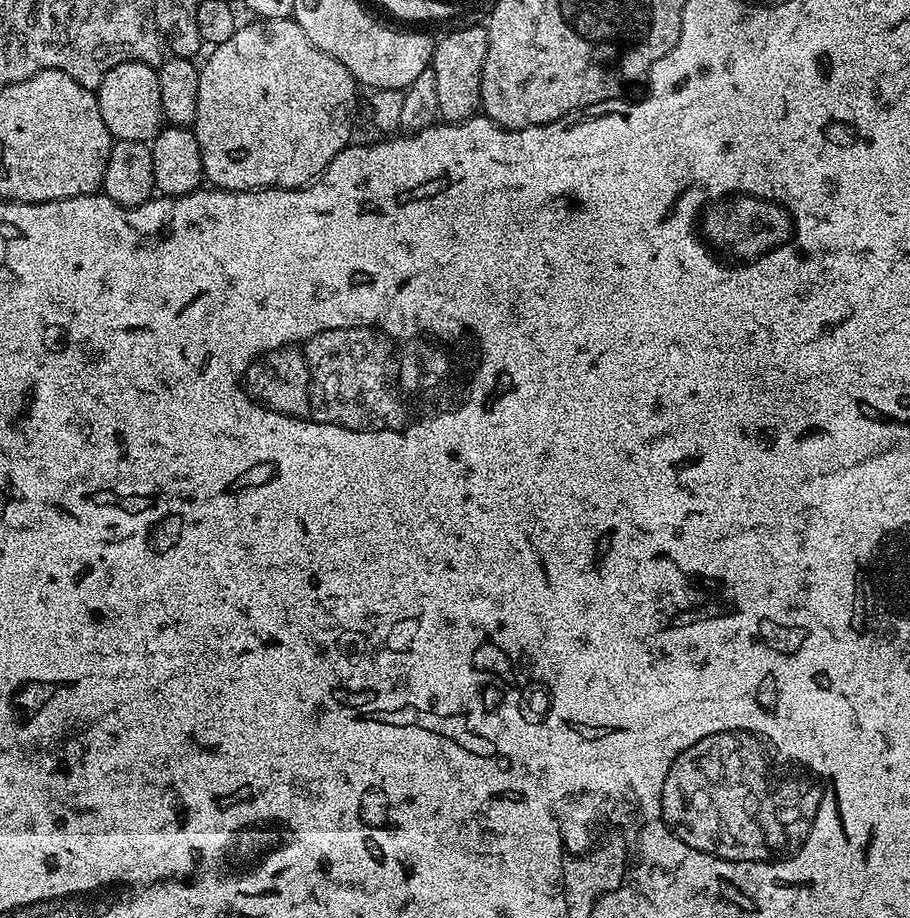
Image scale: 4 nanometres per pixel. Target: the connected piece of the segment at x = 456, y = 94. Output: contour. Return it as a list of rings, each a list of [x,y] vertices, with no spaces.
[[[456,28],[435,41],[430,70],[438,82],[439,117],[445,123],[462,123],[480,108],[480,87],[488,49],[488,29]]]

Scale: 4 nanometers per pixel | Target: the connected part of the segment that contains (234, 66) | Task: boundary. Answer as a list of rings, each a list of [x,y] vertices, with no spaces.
[[[256,18],[253,24],[241,23],[226,42],[215,45],[208,57],[203,57],[204,64],[199,65],[200,77],[198,78],[198,114],[194,131],[198,138],[198,150],[202,150],[202,166],[204,167],[204,178],[209,185],[224,189],[225,192],[254,192],[257,188],[303,188],[312,183],[317,176],[321,176],[330,166],[330,162],[347,148],[352,136],[352,115],[356,112],[356,91],[358,85],[356,80],[330,54],[318,50],[310,38],[306,38],[306,30],[298,26],[295,18],[286,20],[266,20]]]

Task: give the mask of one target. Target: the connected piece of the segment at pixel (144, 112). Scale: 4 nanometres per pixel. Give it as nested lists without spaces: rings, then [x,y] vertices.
[[[122,62],[102,78],[98,89],[102,122],[116,140],[151,142],[165,123],[162,98],[158,94],[158,71],[153,65],[142,62]]]

